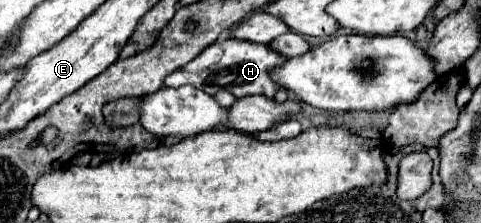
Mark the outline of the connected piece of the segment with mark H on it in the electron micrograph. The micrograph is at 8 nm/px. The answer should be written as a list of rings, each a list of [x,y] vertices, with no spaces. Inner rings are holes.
[[[222,37],[208,45],[194,61],[188,65],[180,67],[168,79],[164,81],[166,87],[182,87],[182,85],[194,85],[202,91],[214,93],[216,89],[224,89],[236,97],[246,97],[246,95],[268,95],[274,97],[280,85],[272,79],[272,71],[282,67],[286,63],[286,55],[274,51],[266,43],[252,43],[244,39],[232,39],[232,37]]]

